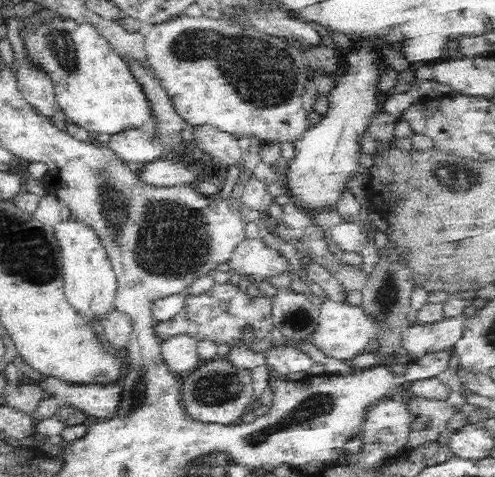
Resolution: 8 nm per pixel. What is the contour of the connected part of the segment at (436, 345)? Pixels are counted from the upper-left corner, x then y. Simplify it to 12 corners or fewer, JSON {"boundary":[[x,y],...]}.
{"boundary":[[467,316],[432,326],[415,322],[401,336],[411,360],[454,348]]}

